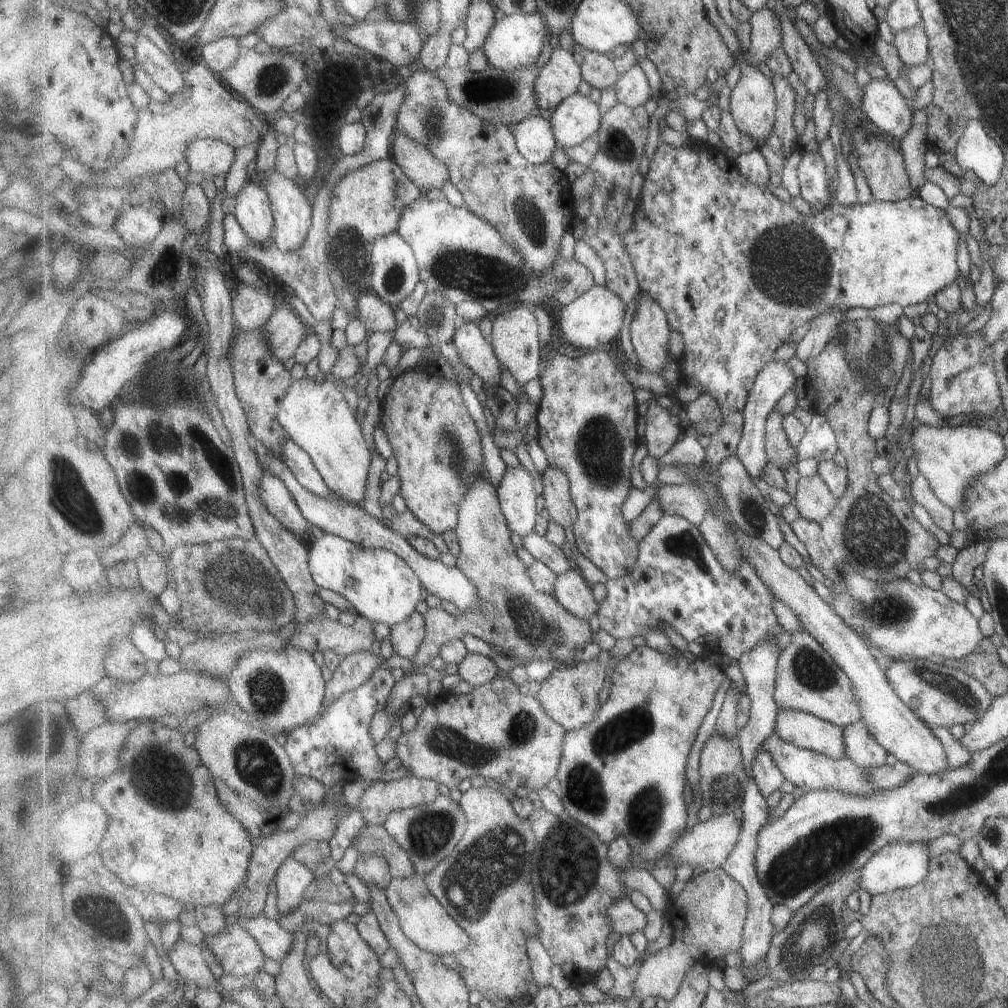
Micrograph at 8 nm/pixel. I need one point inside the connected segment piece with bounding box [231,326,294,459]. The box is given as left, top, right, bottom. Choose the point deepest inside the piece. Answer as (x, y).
(262, 381)

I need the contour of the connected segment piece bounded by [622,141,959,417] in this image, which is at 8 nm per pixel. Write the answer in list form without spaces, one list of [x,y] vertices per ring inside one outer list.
[[[695,141],[691,145],[685,145],[682,147],[671,146],[667,143],[659,143],[652,159],[649,162],[650,168],[648,173],[644,176],[644,181],[642,184],[642,189],[640,193],[640,204],[637,206],[636,212],[633,214],[633,219],[635,220],[634,227],[622,235],[623,242],[625,245],[625,250],[629,254],[631,262],[635,267],[638,278],[640,279],[640,287],[642,292],[651,295],[653,298],[657,299],[657,302],[660,302],[660,305],[665,309],[665,312],[668,314],[668,319],[670,322],[671,328],[680,333],[684,340],[684,353],[680,361],[684,362],[684,365],[681,365],[679,368],[679,379],[682,385],[686,386],[698,386],[701,393],[709,393],[713,398],[717,399],[717,402],[722,408],[723,416],[727,416],[731,413],[743,413],[744,408],[748,404],[752,394],[753,385],[756,382],[757,376],[759,373],[772,361],[773,354],[791,338],[791,334],[796,332],[800,327],[805,324],[805,322],[812,321],[816,316],[819,316],[822,312],[825,312],[827,309],[840,309],[841,311],[851,310],[851,308],[877,308],[877,306],[885,306],[886,304],[898,303],[902,307],[911,306],[914,304],[921,304],[925,302],[927,298],[931,296],[936,296],[945,285],[948,285],[950,282],[955,280],[957,274],[957,264],[955,264],[955,246],[957,246],[957,238],[959,234],[951,226],[949,219],[946,217],[945,211],[943,209],[937,208],[936,206],[927,204],[920,196],[912,195],[909,198],[901,199],[897,202],[891,201],[878,201],[872,199],[868,203],[855,203],[851,206],[843,206],[842,204],[837,204],[831,202],[829,206],[826,206],[823,210],[818,211],[815,215],[805,215],[800,214],[790,202],[784,202],[779,200],[771,190],[767,189],[767,185],[758,185],[754,183],[750,178],[747,178],[744,174],[740,173],[740,170],[735,166],[734,161],[727,161],[726,156],[715,148],[713,145],[709,145],[707,141]]]

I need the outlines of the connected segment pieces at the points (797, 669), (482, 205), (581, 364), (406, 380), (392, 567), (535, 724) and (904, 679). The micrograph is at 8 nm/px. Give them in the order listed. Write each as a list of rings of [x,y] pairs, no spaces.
[[[805,629],[792,633],[792,641],[780,654],[777,672],[774,697],[779,710],[811,713],[843,728],[862,719],[862,708],[856,699],[853,681],[833,660],[829,651]]]
[[[427,69],[415,71],[406,80],[405,86],[405,98],[398,112],[396,128],[409,138],[423,143],[449,167],[450,182],[462,194],[463,206],[497,227],[505,240],[518,250],[526,265],[536,271],[552,268],[560,256],[561,238],[573,229],[578,220],[572,193],[573,182],[567,179],[567,174],[555,168],[551,161],[538,165],[530,163],[517,148],[512,126],[487,122],[470,108],[453,102],[447,84],[434,72]]]
[[[556,330],[549,344],[542,352],[548,353],[542,361],[540,380],[543,396],[537,414],[538,439],[548,454],[551,467],[563,470],[570,480],[570,489],[578,517],[574,522],[575,545],[595,566],[607,574],[609,579],[624,577],[634,569],[639,554],[639,541],[629,532],[629,523],[623,516],[622,506],[631,492],[631,470],[634,454],[641,443],[637,434],[637,399],[635,388],[627,375],[615,362],[611,349],[602,348],[581,353],[577,358],[563,355],[560,347],[563,341]]]
[[[406,370],[396,377],[391,390],[382,401],[384,408],[380,426],[385,431],[398,462],[397,473],[402,482],[400,496],[405,500],[407,508],[437,535],[454,530],[460,521],[458,505],[464,494],[468,492],[471,484],[486,478],[487,473],[481,434],[471,412],[465,406],[459,381],[441,374],[413,374]]]
[[[333,533],[314,539],[308,565],[317,585],[345,597],[358,614],[374,623],[393,626],[407,621],[423,598],[424,584],[404,558],[387,549],[358,545]]]
[[[509,676],[495,677],[491,682],[474,687],[471,693],[452,694],[437,704],[429,701],[417,719],[415,728],[397,733],[396,756],[410,774],[422,779],[433,779],[448,788],[457,788],[462,779],[483,776],[512,791],[519,786],[526,786],[535,795],[557,776],[567,733],[564,726],[545,712],[538,695],[530,696],[521,692],[519,685]]]
[[[895,659],[885,670],[890,685],[900,695],[915,714],[930,727],[942,726],[949,728],[953,725],[975,722],[988,710],[993,696],[977,679],[965,674],[964,671],[934,663],[929,659]]]

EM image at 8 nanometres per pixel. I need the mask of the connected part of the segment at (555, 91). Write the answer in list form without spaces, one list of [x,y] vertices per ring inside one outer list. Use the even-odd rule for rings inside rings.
[[[555,48],[536,80],[539,109],[554,111],[567,97],[577,93],[583,82],[582,65],[572,51]]]

